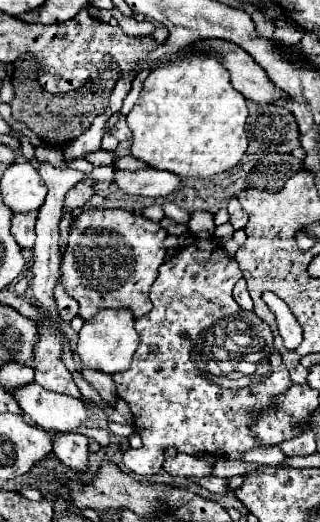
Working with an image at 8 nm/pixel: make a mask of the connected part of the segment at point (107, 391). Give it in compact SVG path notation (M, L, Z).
M82 364L80 370L82 370L82 376L100 392L100 396L102 396L110 406L114 406L114 402L116 402L116 386L114 386L112 376L110 376L110 374L102 374L100 370L96 372L94 368L90 368L90 366L86 366L86 364Z

